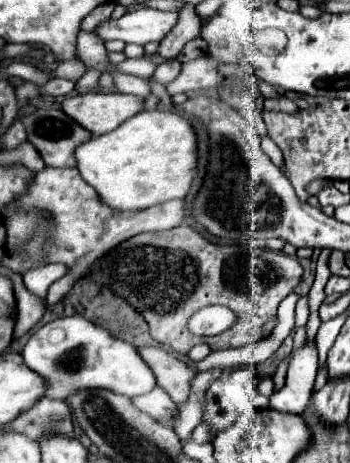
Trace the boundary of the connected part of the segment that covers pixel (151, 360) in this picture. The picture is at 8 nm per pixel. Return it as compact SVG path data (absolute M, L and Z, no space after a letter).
M144 346L140 348L140 354L154 370L158 386L164 388L178 406L186 404L192 394L192 380L196 378L196 370L158 346Z

